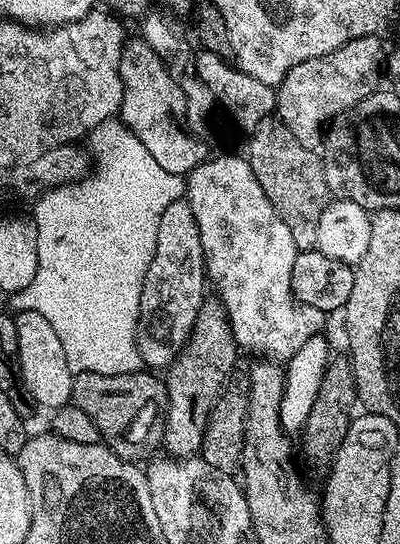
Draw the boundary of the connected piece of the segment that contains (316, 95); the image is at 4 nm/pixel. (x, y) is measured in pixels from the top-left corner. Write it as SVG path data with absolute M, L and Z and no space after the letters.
M365 35L356 37L340 49L332 49L332 53L324 53L322 57L312 57L312 61L300 61L300 65L294 65L288 69L284 81L276 88L276 114L279 119L288 125L292 137L300 141L305 147L321 148L323 128L329 125L340 113L352 109L352 105L360 105L364 97L368 97L374 91L379 90L382 77L384 79L384 53L382 55L383 40L377 35Z

